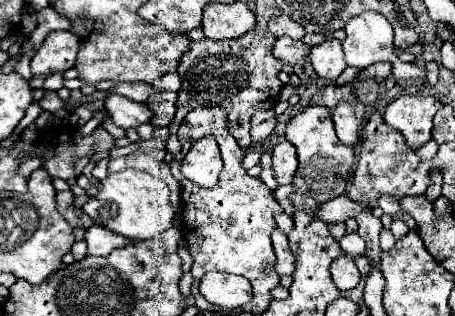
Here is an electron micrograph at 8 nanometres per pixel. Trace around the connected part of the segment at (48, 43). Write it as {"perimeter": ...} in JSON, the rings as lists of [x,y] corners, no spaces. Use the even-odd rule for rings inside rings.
{"perimeter":[[[52,31],[46,35],[42,47],[32,57],[32,73],[62,73],[76,63],[80,41],[70,31]]]}

